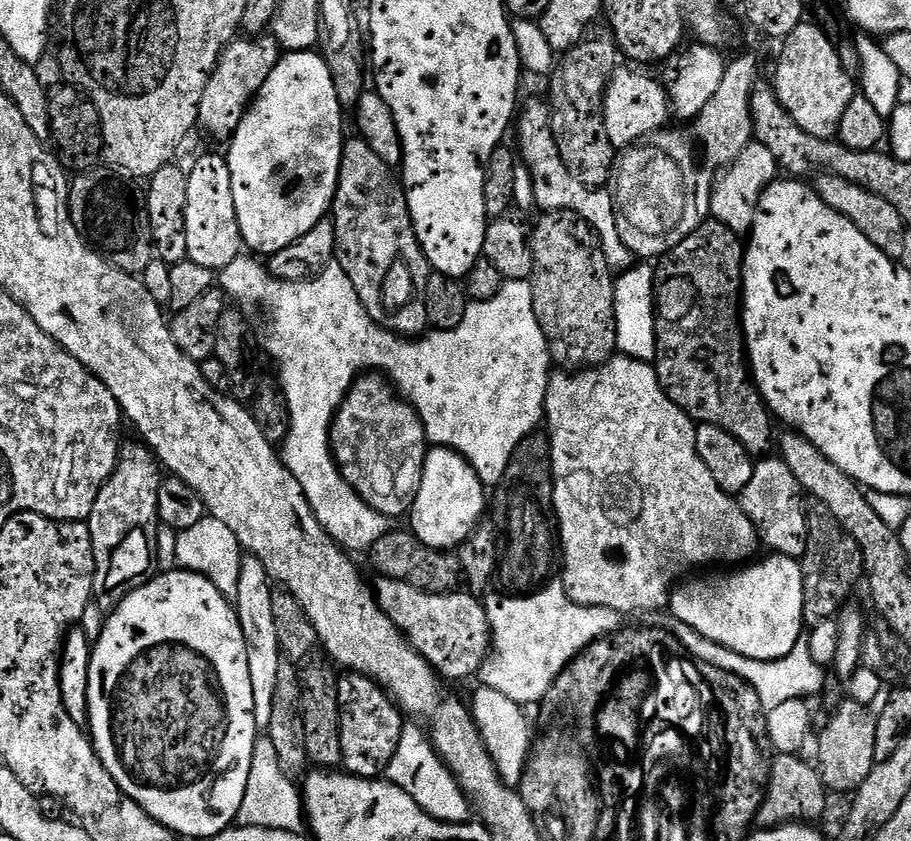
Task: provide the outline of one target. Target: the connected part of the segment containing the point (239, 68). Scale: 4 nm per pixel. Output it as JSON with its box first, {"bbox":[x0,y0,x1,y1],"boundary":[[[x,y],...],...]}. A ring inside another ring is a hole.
{"bbox":[199,34,282,141],"boundary":[[[271,34],[260,36],[257,40],[233,40],[221,54],[220,61],[216,63],[216,68],[212,71],[206,90],[202,94],[199,127],[204,127],[216,140],[227,141],[232,137],[252,101],[259,96],[266,78],[270,78],[270,70],[274,70],[281,55],[282,49]]]}

